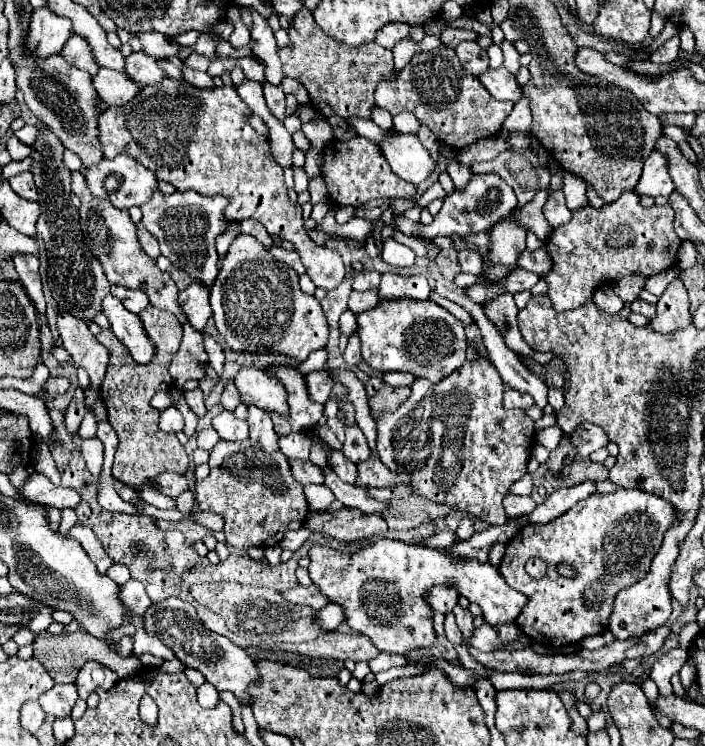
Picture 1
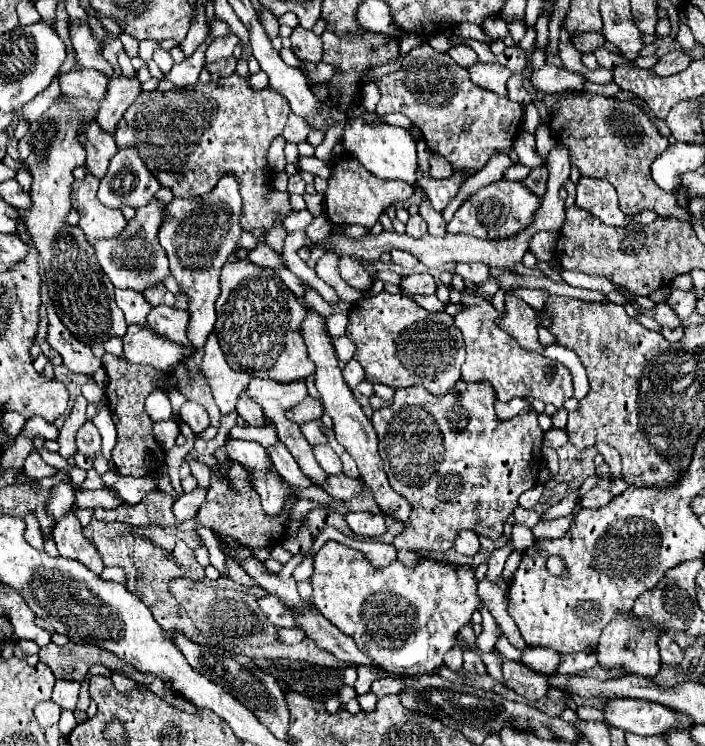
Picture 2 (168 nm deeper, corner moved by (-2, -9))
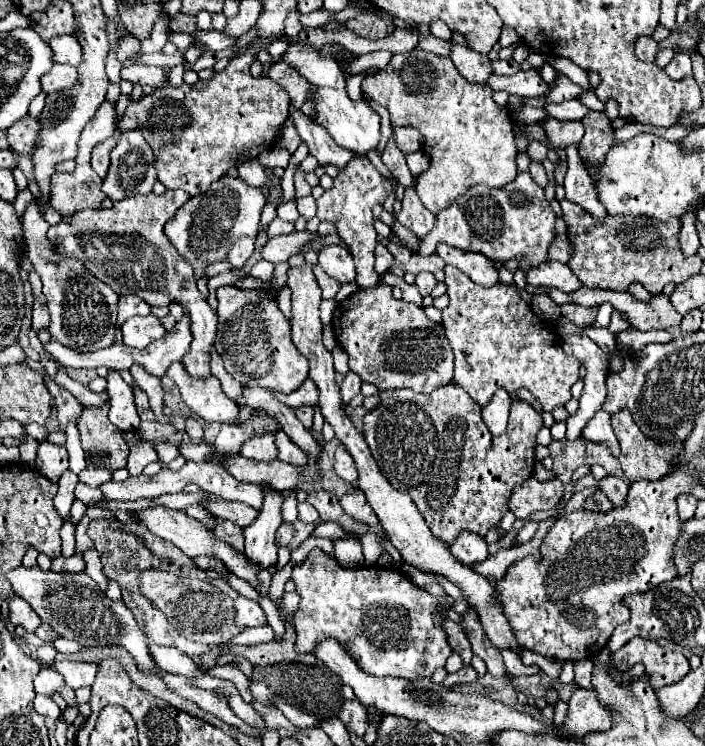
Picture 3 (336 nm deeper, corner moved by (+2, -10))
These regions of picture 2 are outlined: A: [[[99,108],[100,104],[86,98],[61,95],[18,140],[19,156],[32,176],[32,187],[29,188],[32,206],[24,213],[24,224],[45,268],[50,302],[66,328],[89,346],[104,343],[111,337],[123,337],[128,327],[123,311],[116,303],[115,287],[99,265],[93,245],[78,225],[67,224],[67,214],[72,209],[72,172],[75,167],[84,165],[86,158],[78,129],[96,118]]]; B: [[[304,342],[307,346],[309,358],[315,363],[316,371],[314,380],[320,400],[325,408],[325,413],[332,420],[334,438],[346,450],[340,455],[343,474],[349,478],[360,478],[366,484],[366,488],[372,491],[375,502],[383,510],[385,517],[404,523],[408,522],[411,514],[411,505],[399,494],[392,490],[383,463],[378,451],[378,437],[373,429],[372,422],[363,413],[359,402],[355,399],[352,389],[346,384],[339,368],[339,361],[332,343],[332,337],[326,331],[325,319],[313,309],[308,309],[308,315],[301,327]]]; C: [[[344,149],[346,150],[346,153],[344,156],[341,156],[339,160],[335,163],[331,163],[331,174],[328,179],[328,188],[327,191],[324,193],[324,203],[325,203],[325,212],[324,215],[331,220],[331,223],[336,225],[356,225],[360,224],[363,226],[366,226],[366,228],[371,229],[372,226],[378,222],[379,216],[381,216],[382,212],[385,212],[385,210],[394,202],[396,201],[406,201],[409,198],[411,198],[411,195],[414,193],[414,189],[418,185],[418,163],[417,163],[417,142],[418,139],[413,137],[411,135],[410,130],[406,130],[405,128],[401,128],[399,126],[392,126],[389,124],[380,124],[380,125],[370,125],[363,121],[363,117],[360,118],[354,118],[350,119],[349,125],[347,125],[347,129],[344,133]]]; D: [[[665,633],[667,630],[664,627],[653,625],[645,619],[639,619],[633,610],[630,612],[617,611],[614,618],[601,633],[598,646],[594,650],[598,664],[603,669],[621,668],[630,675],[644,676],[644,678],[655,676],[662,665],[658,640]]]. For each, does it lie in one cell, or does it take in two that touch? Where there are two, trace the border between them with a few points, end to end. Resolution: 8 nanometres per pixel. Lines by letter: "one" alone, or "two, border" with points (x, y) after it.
A: one
B: two, border (345, 451), (354, 460), (360, 476)
C: two, border (346, 153), (356, 157), (377, 176), (383, 179), (403, 180), (414, 188)
D: one

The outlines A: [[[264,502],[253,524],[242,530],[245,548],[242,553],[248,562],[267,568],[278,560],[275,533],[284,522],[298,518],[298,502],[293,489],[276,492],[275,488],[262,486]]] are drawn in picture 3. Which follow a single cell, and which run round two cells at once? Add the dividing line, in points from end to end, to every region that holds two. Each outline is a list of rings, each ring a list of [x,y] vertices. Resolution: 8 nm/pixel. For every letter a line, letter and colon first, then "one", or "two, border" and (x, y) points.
A: two, border (280, 492), (282, 502), (279, 507), (279, 514), (284, 521)

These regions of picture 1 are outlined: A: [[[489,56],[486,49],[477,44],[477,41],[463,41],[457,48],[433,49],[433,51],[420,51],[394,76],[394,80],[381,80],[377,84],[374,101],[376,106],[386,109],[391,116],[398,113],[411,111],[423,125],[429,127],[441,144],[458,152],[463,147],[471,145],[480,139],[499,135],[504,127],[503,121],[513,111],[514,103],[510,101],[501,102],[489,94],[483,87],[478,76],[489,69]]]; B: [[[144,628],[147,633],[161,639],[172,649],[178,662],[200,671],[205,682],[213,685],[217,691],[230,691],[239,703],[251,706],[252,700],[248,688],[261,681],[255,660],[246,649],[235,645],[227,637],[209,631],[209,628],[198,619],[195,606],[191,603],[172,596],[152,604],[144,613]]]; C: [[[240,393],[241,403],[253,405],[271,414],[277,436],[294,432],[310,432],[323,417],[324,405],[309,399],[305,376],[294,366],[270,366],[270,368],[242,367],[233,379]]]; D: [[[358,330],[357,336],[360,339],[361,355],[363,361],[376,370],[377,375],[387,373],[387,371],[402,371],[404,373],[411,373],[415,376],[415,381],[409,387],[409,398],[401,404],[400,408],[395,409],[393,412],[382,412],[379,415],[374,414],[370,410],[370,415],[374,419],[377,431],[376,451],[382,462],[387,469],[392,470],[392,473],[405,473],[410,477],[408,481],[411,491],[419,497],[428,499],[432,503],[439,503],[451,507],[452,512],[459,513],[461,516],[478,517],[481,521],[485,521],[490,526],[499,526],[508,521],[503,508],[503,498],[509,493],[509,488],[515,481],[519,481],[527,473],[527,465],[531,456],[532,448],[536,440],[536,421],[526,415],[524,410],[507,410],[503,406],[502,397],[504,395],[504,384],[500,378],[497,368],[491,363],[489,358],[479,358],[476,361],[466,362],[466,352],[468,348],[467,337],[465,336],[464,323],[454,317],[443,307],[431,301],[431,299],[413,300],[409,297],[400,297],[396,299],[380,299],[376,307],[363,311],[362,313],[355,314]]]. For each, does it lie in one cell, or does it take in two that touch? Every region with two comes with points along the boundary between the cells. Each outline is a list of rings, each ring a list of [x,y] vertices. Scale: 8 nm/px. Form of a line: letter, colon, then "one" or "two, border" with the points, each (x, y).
A: two, border (454, 50), (460, 64), (467, 71), (477, 76)
B: one
C: two, border (269, 368), (285, 389), (289, 411), (286, 416), (274, 411), (269, 413)
D: two, border (465, 362), (437, 382), (431, 382), (422, 377), (416, 378)

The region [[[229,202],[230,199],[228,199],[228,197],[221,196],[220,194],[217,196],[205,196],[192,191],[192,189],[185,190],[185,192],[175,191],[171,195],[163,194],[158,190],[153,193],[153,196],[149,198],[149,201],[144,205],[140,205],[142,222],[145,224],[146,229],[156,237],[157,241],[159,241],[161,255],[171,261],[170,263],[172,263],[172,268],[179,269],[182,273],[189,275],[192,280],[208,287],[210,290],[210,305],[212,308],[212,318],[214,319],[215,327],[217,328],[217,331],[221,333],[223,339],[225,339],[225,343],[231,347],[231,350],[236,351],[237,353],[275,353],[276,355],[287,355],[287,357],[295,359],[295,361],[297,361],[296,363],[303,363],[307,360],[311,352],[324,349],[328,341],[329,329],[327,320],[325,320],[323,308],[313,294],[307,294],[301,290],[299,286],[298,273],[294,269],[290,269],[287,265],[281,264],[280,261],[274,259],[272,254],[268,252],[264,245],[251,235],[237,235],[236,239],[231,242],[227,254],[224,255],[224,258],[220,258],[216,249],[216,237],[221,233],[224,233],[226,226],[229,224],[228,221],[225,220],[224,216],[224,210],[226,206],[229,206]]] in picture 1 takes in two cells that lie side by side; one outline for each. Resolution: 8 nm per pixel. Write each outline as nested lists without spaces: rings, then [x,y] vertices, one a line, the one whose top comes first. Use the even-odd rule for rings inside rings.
[[[192,189],[175,191],[171,195],[155,191],[144,205],[140,205],[142,222],[147,230],[159,241],[161,255],[165,256],[172,268],[179,269],[189,277],[208,287],[213,287],[220,271],[220,255],[216,249],[216,237],[225,232],[228,221],[224,210],[230,199],[221,196],[200,195]]]
[[[237,235],[220,260],[210,305],[217,331],[237,353],[287,355],[300,364],[311,352],[324,349],[328,341],[328,323],[319,301],[301,290],[294,269],[274,259],[251,235]]]

